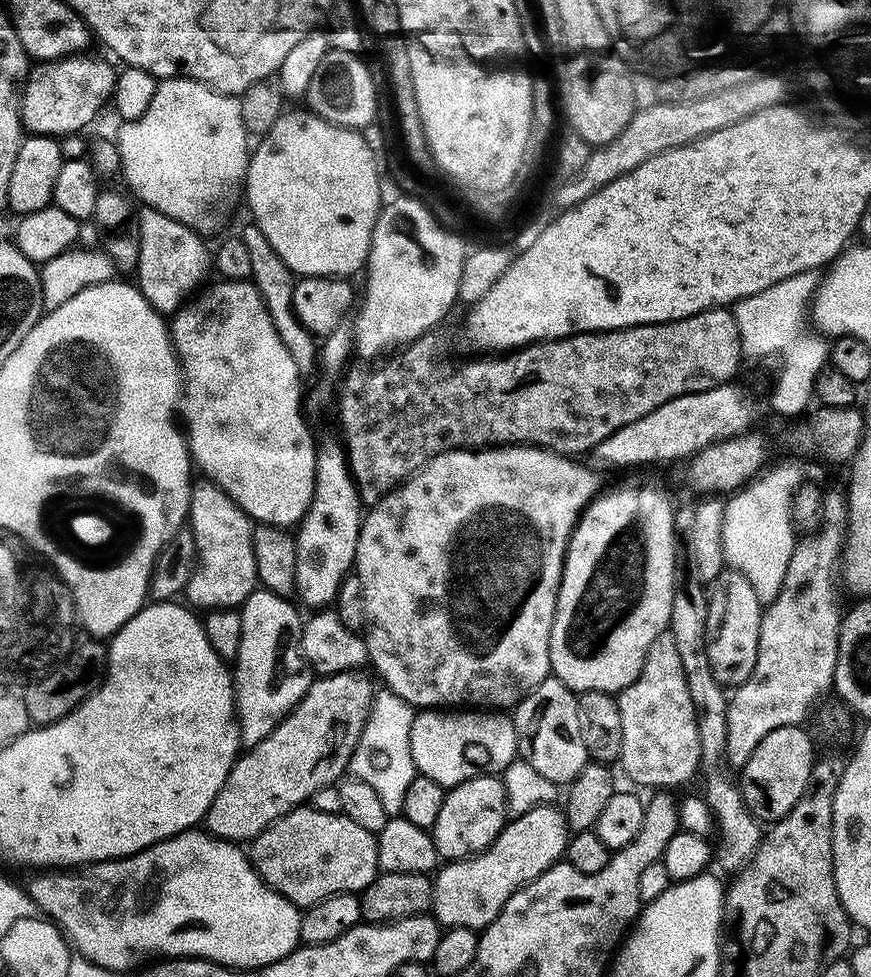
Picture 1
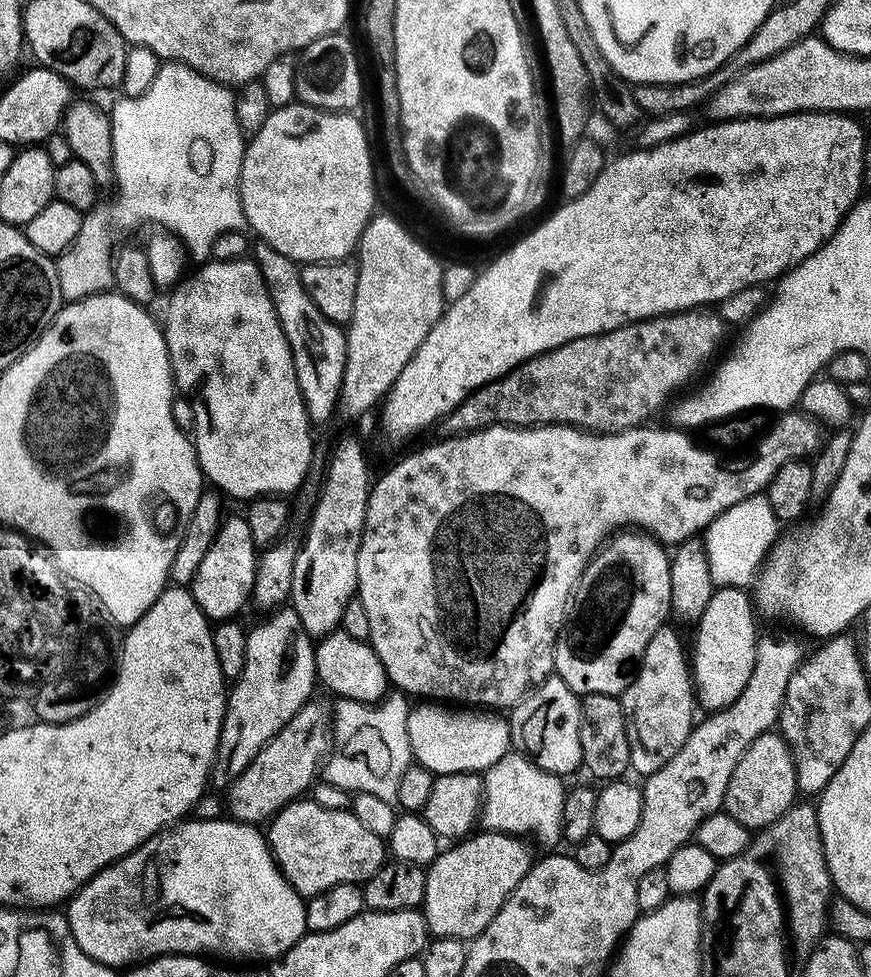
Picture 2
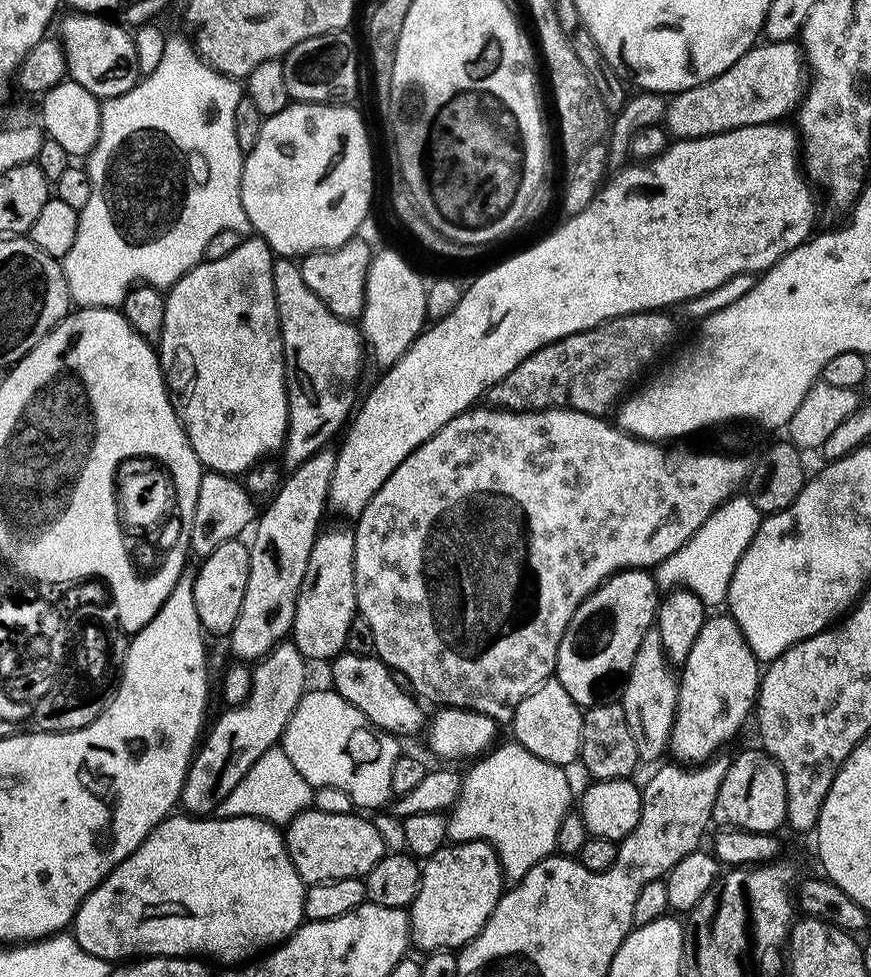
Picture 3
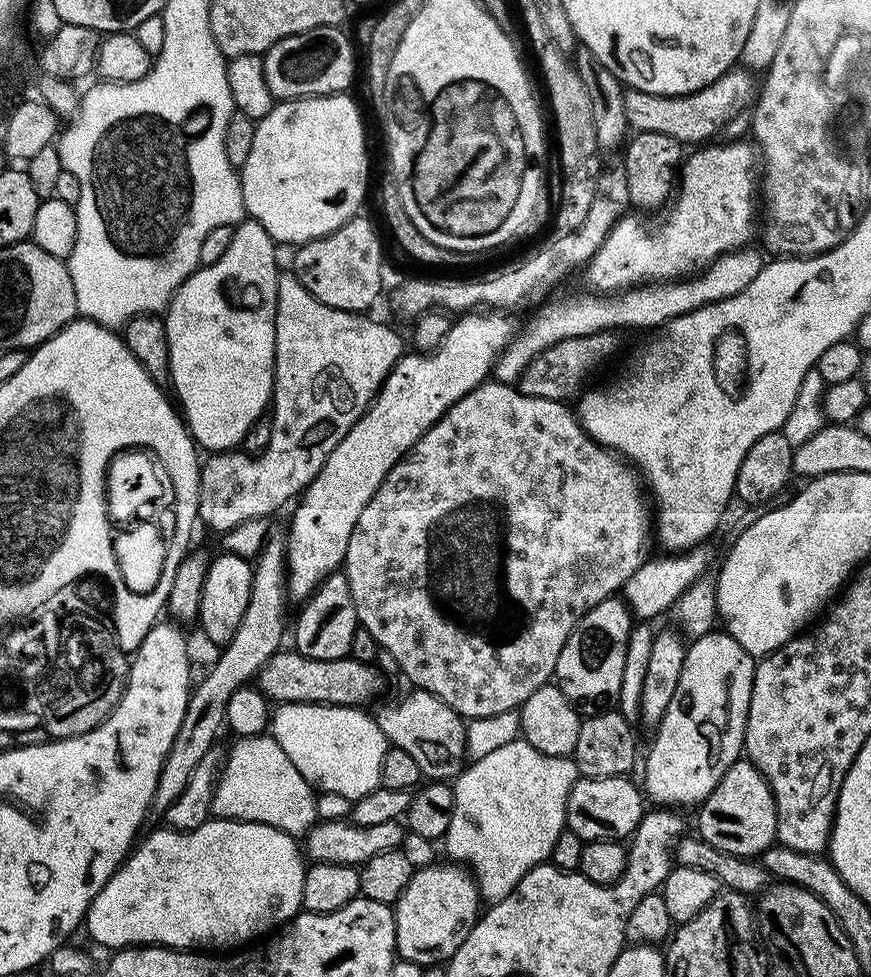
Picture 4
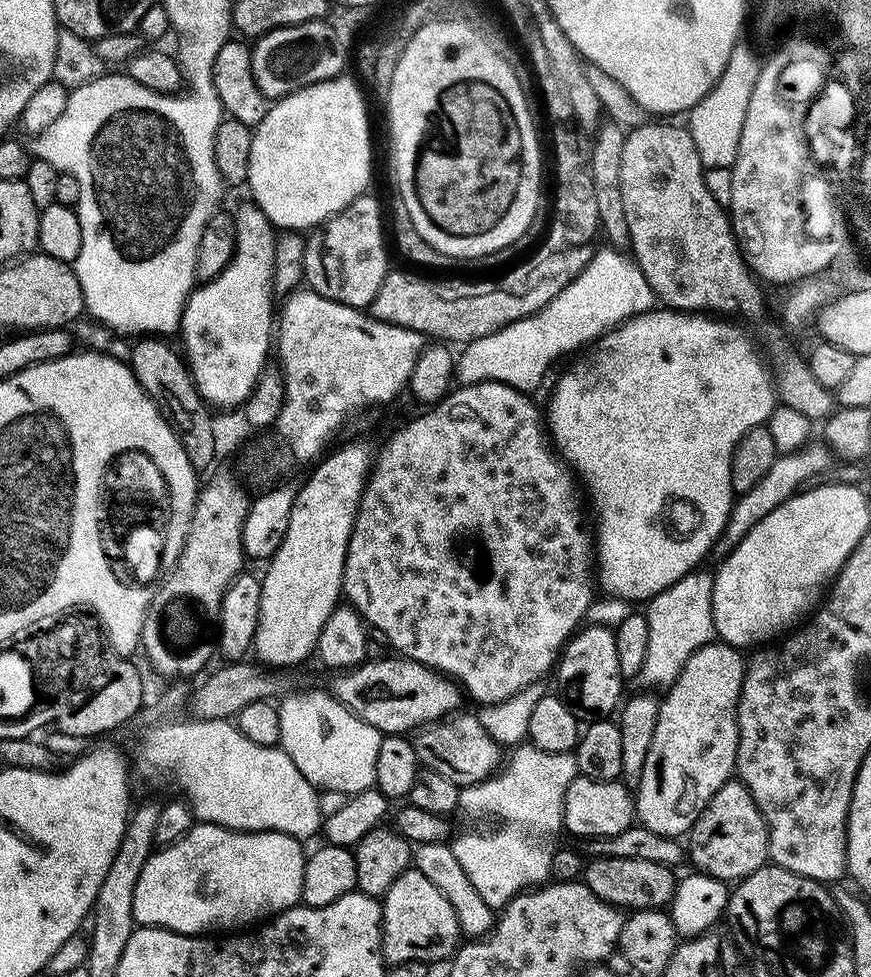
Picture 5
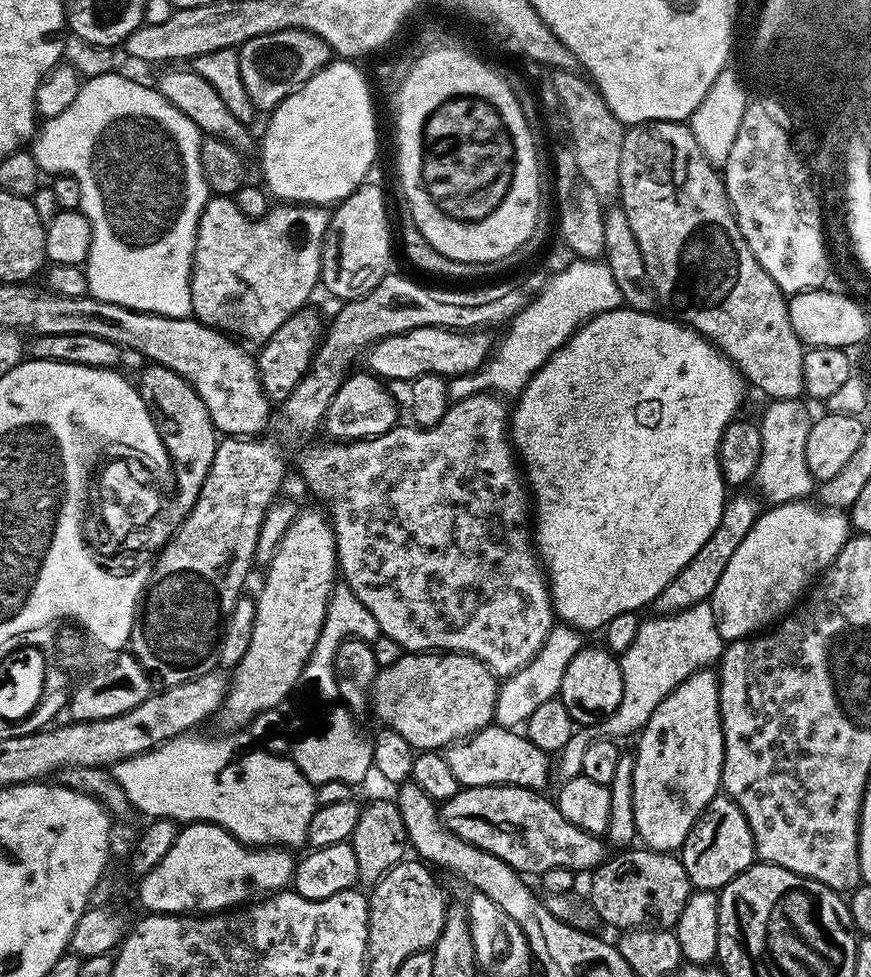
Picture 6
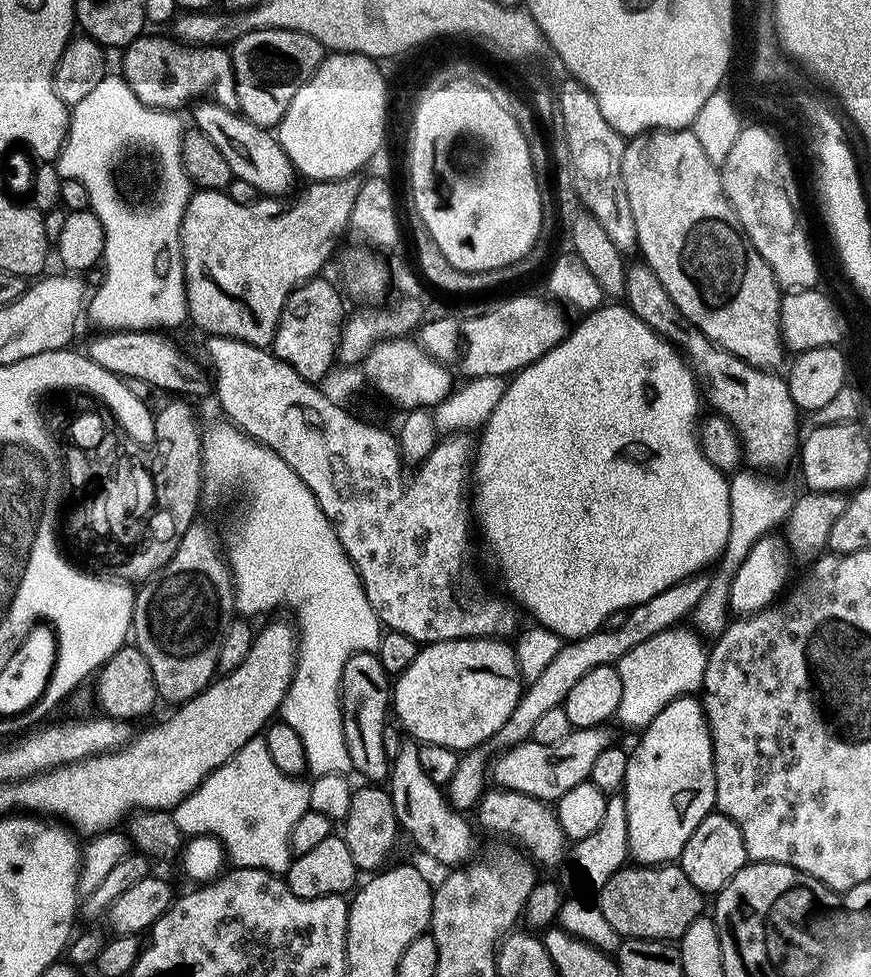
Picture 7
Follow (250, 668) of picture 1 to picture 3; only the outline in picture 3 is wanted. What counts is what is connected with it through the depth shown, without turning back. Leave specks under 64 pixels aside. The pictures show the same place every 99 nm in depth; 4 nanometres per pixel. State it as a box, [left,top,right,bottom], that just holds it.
[179,640,308,818]

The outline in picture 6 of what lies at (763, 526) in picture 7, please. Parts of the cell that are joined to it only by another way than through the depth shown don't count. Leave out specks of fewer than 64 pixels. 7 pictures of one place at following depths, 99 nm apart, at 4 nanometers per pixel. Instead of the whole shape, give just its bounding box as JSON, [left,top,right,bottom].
[752,398,816,505]

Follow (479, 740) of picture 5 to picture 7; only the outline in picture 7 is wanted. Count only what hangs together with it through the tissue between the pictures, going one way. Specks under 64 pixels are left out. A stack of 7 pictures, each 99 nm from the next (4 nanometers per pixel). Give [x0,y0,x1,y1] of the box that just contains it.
[490,728,598,802]

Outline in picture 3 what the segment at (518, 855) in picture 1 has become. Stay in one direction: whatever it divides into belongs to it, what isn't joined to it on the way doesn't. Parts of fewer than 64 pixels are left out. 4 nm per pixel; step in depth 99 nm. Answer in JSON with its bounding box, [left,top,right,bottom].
[407,840,506,953]

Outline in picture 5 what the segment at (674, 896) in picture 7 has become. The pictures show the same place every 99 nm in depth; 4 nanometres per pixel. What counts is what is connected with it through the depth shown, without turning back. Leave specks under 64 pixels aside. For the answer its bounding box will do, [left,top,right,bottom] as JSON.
[583,856,678,910]

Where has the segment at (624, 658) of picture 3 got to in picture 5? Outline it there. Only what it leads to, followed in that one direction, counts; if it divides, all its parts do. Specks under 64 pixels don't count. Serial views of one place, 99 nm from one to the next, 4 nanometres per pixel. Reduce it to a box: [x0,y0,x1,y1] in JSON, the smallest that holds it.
[558,624,626,718]

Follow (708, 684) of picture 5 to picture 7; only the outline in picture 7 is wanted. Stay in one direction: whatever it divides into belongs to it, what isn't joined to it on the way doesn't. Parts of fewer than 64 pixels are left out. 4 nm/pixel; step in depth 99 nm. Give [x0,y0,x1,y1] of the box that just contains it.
[622,695,716,866]

